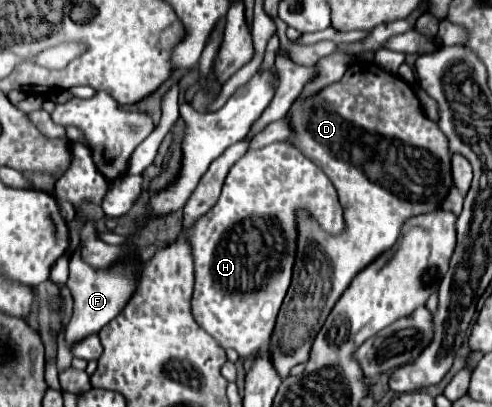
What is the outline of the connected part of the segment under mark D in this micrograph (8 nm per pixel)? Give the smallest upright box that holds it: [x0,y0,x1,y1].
[270,61,454,377]

